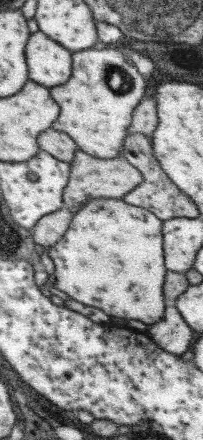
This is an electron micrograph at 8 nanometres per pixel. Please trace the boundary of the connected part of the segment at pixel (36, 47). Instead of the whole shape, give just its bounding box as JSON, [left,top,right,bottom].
[24,30,71,88]

